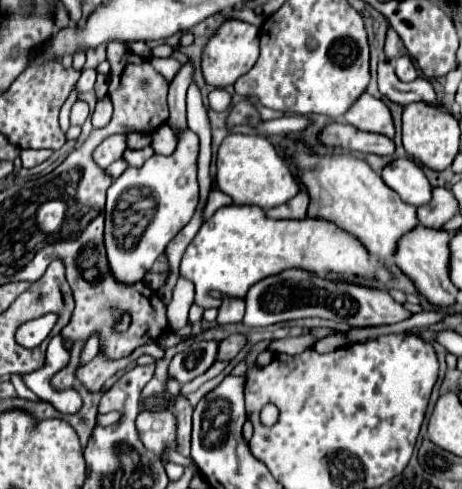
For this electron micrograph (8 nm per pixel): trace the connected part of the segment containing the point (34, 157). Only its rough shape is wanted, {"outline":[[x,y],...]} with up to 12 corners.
{"outline":[[20,151],[22,167],[32,169],[52,151]]}

